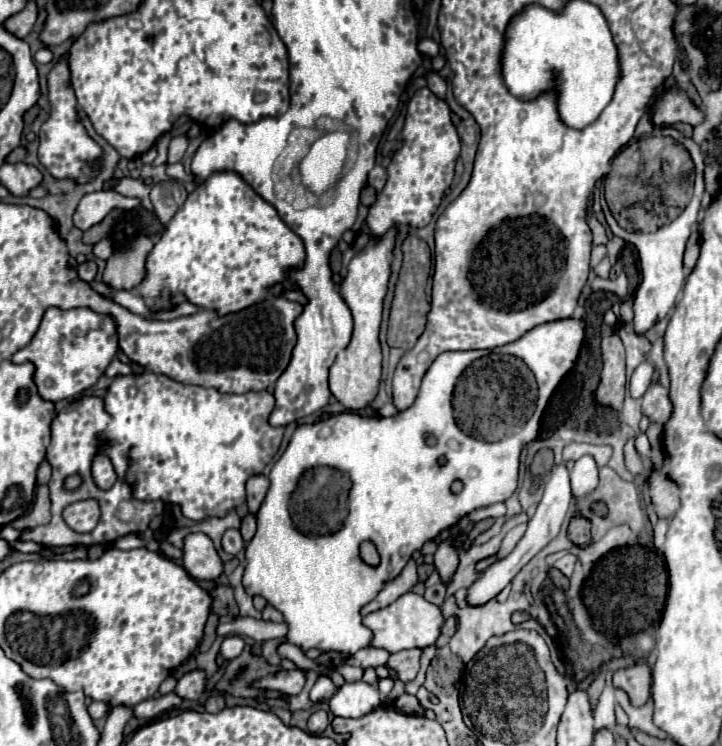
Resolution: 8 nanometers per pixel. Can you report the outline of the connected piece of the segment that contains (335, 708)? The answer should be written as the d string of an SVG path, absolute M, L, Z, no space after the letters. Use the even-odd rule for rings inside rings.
M344 682L330 698L330 710L334 716L344 718L360 718L376 710L380 704L378 688L366 682Z

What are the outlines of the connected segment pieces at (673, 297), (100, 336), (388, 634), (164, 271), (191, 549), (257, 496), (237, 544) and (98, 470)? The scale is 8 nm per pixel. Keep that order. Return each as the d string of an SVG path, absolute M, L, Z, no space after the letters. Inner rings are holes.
M666 126L662 128L664 136L670 136L678 142L682 142L686 146L686 150L690 152L691 159L695 166L694 171L694 185L693 185L693 196L690 203L684 212L670 224L658 228L656 232L652 234L634 234L634 232L626 232L622 230L616 220L612 218L612 214L608 208L602 184L601 189L601 207L604 213L605 219L607 221L610 230L614 236L620 236L622 240L630 242L636 246L638 250L638 256L640 256L640 268L642 268L642 282L636 290L636 296L634 296L634 332L636 334L646 334L658 320L662 320L664 316L668 316L668 312L674 308L674 304L678 302L680 294L686 283L687 273L684 266L682 266L682 256L686 249L686 240L690 238L690 234L694 230L694 226L698 224L698 213L701 209L704 193L705 193L705 182L704 182L704 154L702 150L692 138L686 138L682 136L677 129L672 126Z
M48 308L44 318L32 338L32 342L20 348L12 362L32 362L34 364L34 382L44 400L58 402L70 396L84 392L94 386L98 378L108 368L110 360L118 352L118 338L114 320L104 314L96 314L90 308Z
M406 592L404 596L400 596L390 606L386 606L386 608L382 608L378 612L368 614L362 622L374 634L370 646L384 648L388 652L400 652L400 650L408 650L408 648L432 646L436 642L438 634L440 634L444 618L442 618L440 608L430 604L424 596L418 596L414 592Z
M216 172L202 186L196 186L192 194L188 194L184 206L156 240L146 262L148 274L138 288L148 298L184 292L186 298L200 308L214 306L218 314L230 314L264 300L268 286L286 280L286 270L302 264L304 244L280 220L276 208L260 198L236 172Z
M190 534L184 542L184 568L196 580L218 582L224 562L206 534Z
M264 474L252 476L252 478L248 480L248 484L246 484L248 500L246 500L246 502L248 502L248 508L250 508L252 514L258 512L264 496L266 496L266 492L268 492L268 488L270 488L270 480L268 480Z
M226 530L224 532L224 538L222 538L222 548L224 548L224 552L228 552L228 554L232 554L232 556L236 556L242 548L244 548L244 540L242 540L242 534L240 534L240 530Z
M100 454L94 460L94 464L92 464L92 476L94 476L98 488L102 488L102 490L108 490L112 486L112 484L108 484L108 456Z

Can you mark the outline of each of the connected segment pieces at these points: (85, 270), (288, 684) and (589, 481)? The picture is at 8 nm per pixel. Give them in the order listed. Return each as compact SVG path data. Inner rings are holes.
M86 260L84 264L80 264L78 266L78 276L82 280L86 280L86 282L92 282L94 276L96 276L96 264L94 264L94 260Z
M296 668L296 670L282 670L278 674L270 674L262 680L258 680L254 686L294 696L304 688L304 684L306 684L306 674L304 674L304 670Z
M582 456L580 460L576 460L574 470L570 472L570 482L576 502L588 496L598 486L598 468L592 456Z

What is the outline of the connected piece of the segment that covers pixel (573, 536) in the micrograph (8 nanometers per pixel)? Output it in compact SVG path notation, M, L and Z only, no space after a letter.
M576 510L576 514L570 518L570 524L568 524L568 538L580 546L580 548L586 548L592 544L592 538L594 538L594 526L592 526L592 520L582 516L580 510Z

